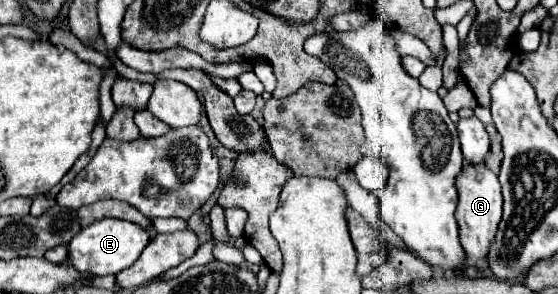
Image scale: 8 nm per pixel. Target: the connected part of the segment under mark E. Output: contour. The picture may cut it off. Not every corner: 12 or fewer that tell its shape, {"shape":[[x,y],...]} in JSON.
{"shape":[[102,219],[68,245],[68,263],[116,275],[150,241],[136,223]]}

